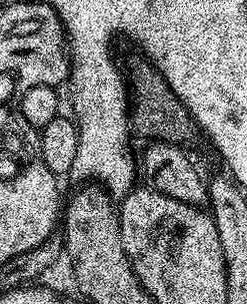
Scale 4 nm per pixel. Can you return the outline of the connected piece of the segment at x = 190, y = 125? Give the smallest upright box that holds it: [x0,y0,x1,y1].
[124,54,200,146]

